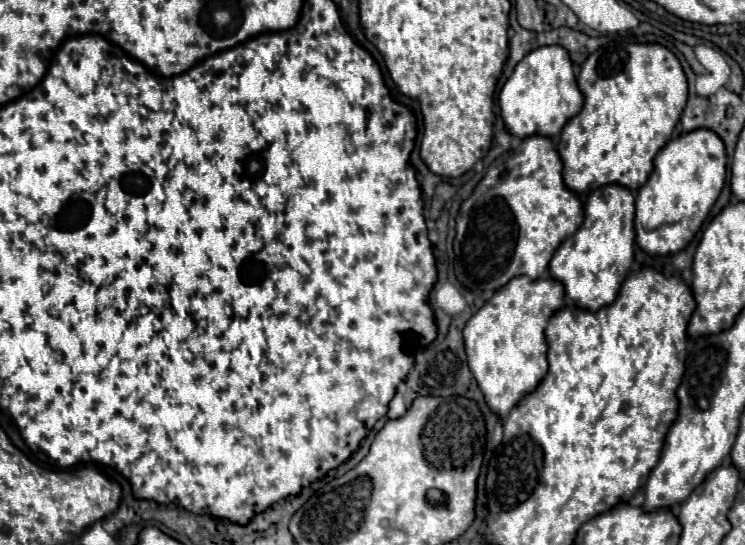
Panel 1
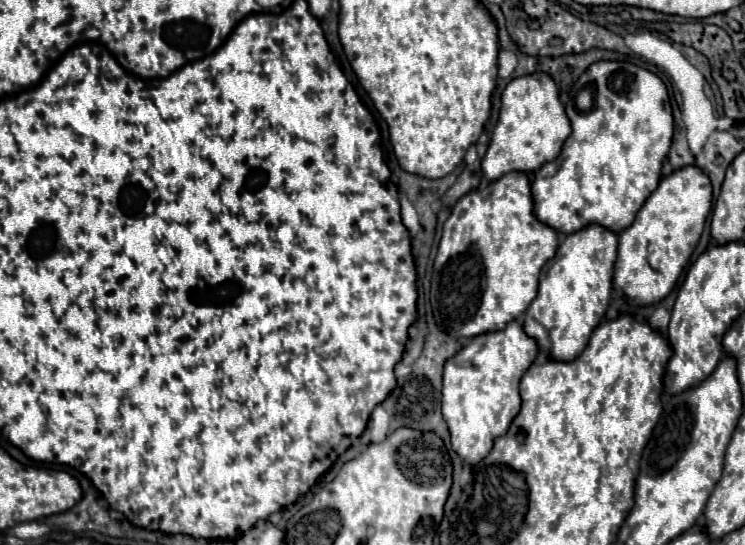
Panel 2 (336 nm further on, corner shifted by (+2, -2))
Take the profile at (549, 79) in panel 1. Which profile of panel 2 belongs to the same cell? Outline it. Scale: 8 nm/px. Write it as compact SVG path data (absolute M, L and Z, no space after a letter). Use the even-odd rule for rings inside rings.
M534 72L514 78L502 92L502 108L494 128L482 170L488 180L496 180L508 172L534 172L542 164L554 160L562 144L570 136L570 120L558 98L558 86L546 72Z

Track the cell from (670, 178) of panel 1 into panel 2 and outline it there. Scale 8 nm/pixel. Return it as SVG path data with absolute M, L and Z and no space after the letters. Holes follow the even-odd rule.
M684 166L664 176L640 208L636 220L620 232L614 290L634 304L652 304L668 296L700 240L710 208L712 184L704 170L698 166Z

